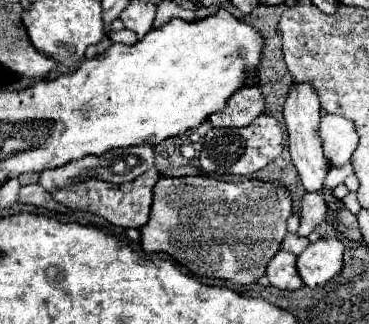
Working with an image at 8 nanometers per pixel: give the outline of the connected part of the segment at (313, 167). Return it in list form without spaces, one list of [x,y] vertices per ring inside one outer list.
[[[292,83],[284,101],[284,125],[286,125],[286,133],[288,133],[288,149],[290,149],[290,157],[292,163],[300,175],[300,183],[306,191],[316,191],[322,193],[326,207],[330,211],[340,211],[342,205],[336,203],[336,195],[332,193],[332,189],[324,187],[324,179],[328,173],[328,165],[324,161],[324,153],[322,153],[322,141],[320,141],[320,101],[318,101],[318,93],[312,85],[308,83]]]

